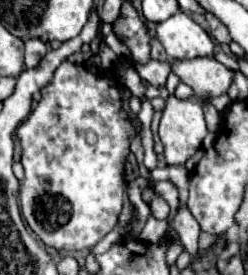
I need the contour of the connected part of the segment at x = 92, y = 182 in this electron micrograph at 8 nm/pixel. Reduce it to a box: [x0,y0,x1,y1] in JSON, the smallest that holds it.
[16,62,134,252]

